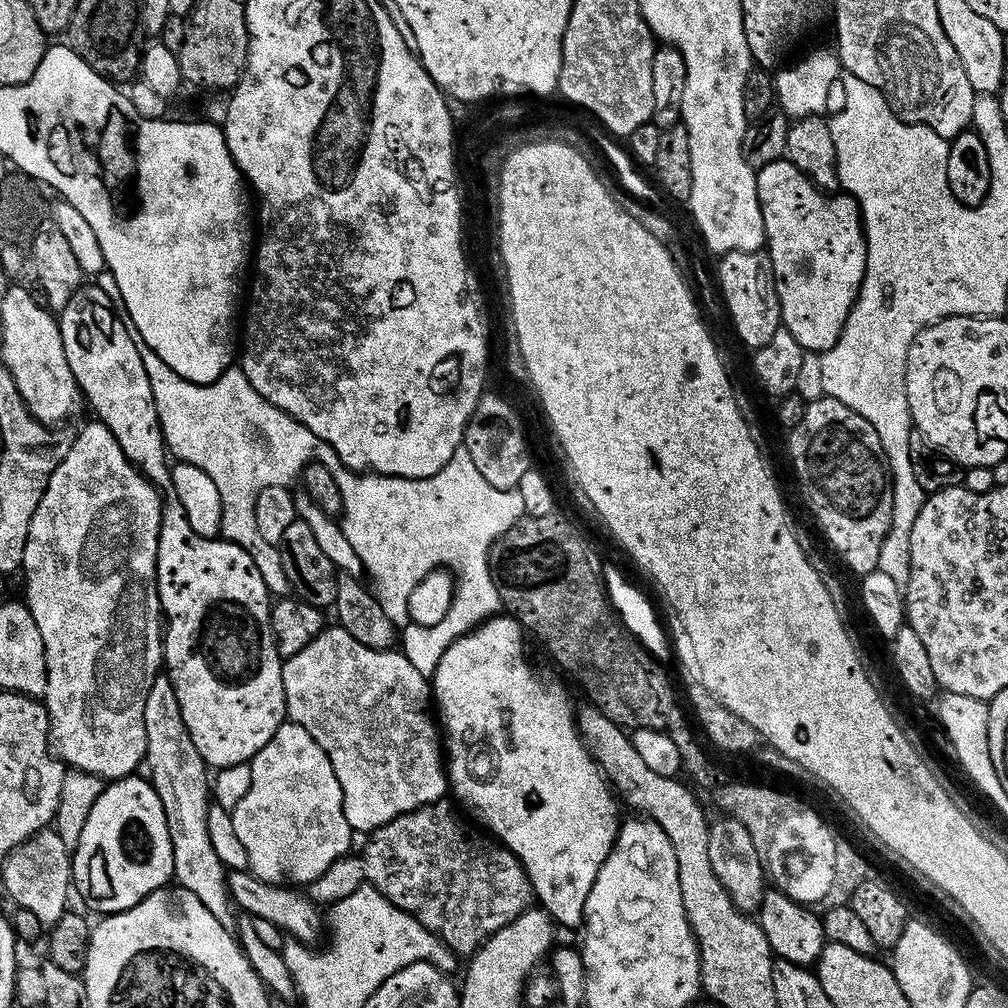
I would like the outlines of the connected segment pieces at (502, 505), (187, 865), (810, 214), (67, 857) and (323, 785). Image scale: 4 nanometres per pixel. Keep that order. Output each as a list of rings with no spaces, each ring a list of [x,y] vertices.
[[[144,348],[142,351],[142,366],[146,366],[146,374],[150,374],[150,386],[154,390],[154,402],[156,403],[156,409],[158,410],[158,418],[160,419],[160,429],[164,431],[165,437],[172,438],[176,436],[176,445],[171,445],[170,452],[176,455],[175,459],[180,462],[188,461],[192,462],[197,459],[196,451],[199,450],[200,436],[252,436],[256,432],[256,428],[260,432],[277,432],[280,436],[292,436],[292,464],[296,467],[296,470],[303,469],[305,464],[310,464],[318,461],[320,464],[326,466],[330,470],[330,474],[333,475],[334,480],[338,483],[338,488],[342,493],[343,502],[343,516],[342,520],[345,525],[348,525],[347,538],[350,541],[350,546],[353,547],[358,553],[358,558],[362,559],[365,573],[368,578],[371,578],[372,584],[370,583],[370,590],[375,597],[379,605],[382,606],[382,610],[386,613],[386,618],[390,619],[392,625],[398,630],[404,629],[403,627],[408,626],[411,623],[409,618],[409,596],[413,592],[415,586],[418,586],[421,581],[429,575],[429,573],[437,571],[438,569],[445,568],[451,570],[455,575],[453,595],[451,600],[451,606],[448,608],[448,612],[442,621],[436,623],[433,628],[427,630],[412,630],[416,632],[408,632],[401,635],[400,644],[404,656],[410,662],[412,666],[420,674],[426,677],[431,677],[436,672],[437,664],[441,661],[442,654],[457,640],[458,637],[464,636],[466,633],[472,631],[476,627],[479,627],[487,619],[491,619],[492,616],[497,615],[503,604],[498,594],[496,581],[492,577],[491,569],[491,549],[493,544],[499,540],[500,536],[510,529],[525,516],[524,501],[522,494],[517,489],[512,489],[508,492],[498,490],[497,487],[490,486],[489,482],[479,473],[477,466],[471,461],[470,452],[464,447],[459,448],[451,456],[450,461],[447,462],[446,466],[438,472],[438,474],[431,475],[430,478],[426,479],[406,479],[401,476],[388,476],[378,475],[373,472],[367,473],[356,473],[352,469],[345,466],[341,459],[338,458],[338,454],[333,450],[333,447],[322,438],[318,438],[310,430],[306,430],[306,426],[302,426],[302,422],[298,422],[290,414],[286,414],[282,410],[278,410],[270,402],[266,402],[262,397],[256,393],[254,386],[250,386],[250,382],[246,378],[246,374],[238,366],[229,366],[224,373],[222,373],[213,384],[191,384],[190,381],[182,379],[180,375],[174,370],[170,370],[170,366],[166,366],[166,362],[162,362],[162,358],[158,358],[158,354],[154,354],[154,350]]]
[[[167,675],[157,676],[154,686],[150,686],[150,694],[146,694],[146,768],[152,789],[162,802],[162,810],[166,810],[166,826],[170,830],[170,846],[174,850],[175,883],[185,888],[222,926],[231,929],[234,924],[234,903],[228,894],[228,877],[222,858],[214,851],[214,842],[210,842],[210,829],[206,826],[206,814],[210,803],[210,769],[204,763],[202,754],[198,754],[198,746],[194,746],[194,738],[190,738],[190,730],[186,730],[186,722],[182,722],[182,710],[178,706],[178,694],[174,694],[174,686]]]
[[[786,158],[770,162],[757,171],[756,189],[762,210],[766,251],[774,266],[780,323],[790,334],[794,334],[794,342],[802,345],[805,352],[819,354],[830,350],[842,334],[842,326],[856,304],[856,295],[866,274],[866,238],[858,202],[853,196],[829,194],[819,188]]]
[[[45,830],[36,832],[26,842],[18,845],[13,852],[2,861],[4,868],[4,888],[8,891],[8,896],[13,900],[16,908],[25,908],[32,911],[38,918],[38,922],[42,922],[46,926],[51,926],[54,922],[58,922],[58,918],[62,918],[62,914],[69,911],[68,892],[73,891],[72,883],[72,857],[66,843],[62,842],[62,838],[55,830]]]
[[[285,722],[280,729],[258,750],[258,754],[250,761],[250,788],[242,795],[235,809],[231,811],[234,830],[246,846],[248,868],[252,875],[268,884],[281,886],[307,886],[318,879],[336,860],[349,855],[354,839],[352,827],[346,822],[344,813],[344,795],[342,786],[338,786],[338,778],[334,774],[334,766],[330,766],[330,758],[302,730],[302,726]]]

